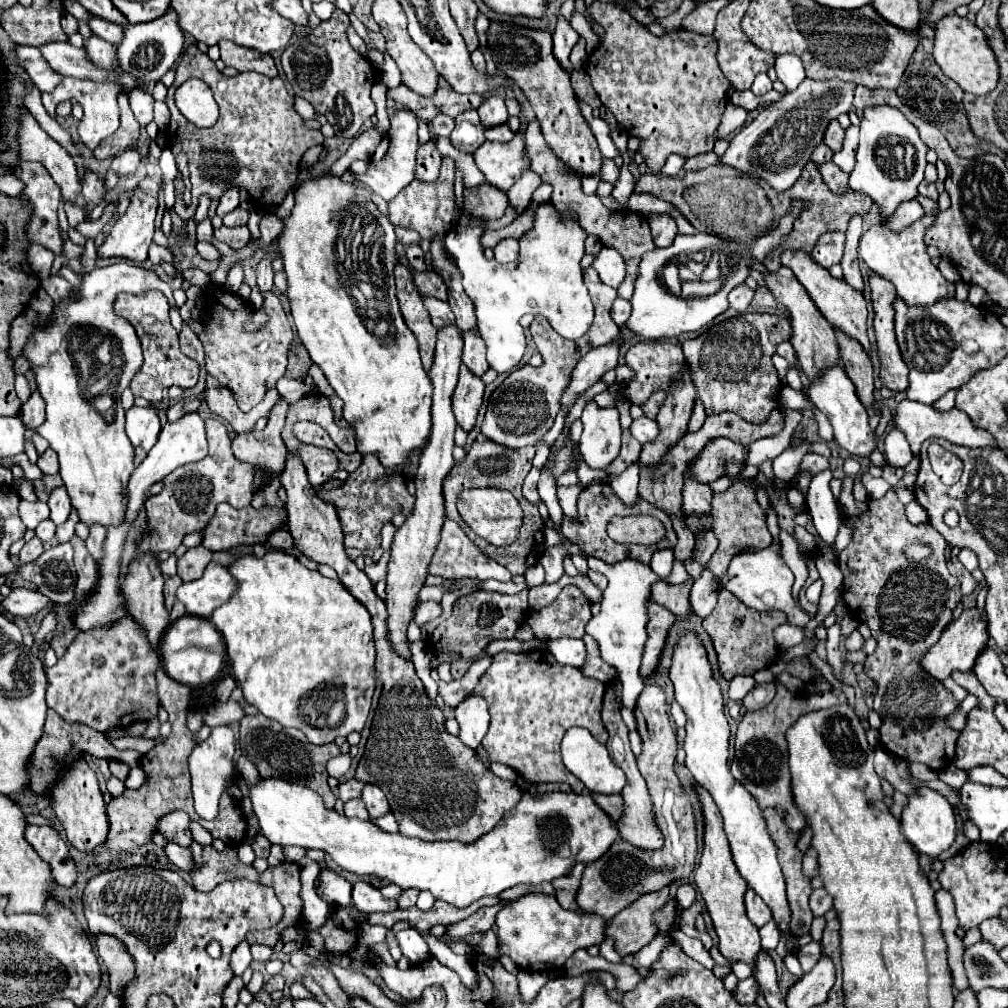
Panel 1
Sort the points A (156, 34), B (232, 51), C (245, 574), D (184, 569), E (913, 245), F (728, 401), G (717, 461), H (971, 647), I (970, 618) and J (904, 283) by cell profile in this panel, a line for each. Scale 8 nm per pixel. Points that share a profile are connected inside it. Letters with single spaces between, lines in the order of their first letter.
A
B
C
D
E J
F
G
H I

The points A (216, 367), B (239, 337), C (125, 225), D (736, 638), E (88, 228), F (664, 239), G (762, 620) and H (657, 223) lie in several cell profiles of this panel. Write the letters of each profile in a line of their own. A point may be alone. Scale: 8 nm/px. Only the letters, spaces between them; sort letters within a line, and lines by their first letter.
A B
C
D G
E
F H

